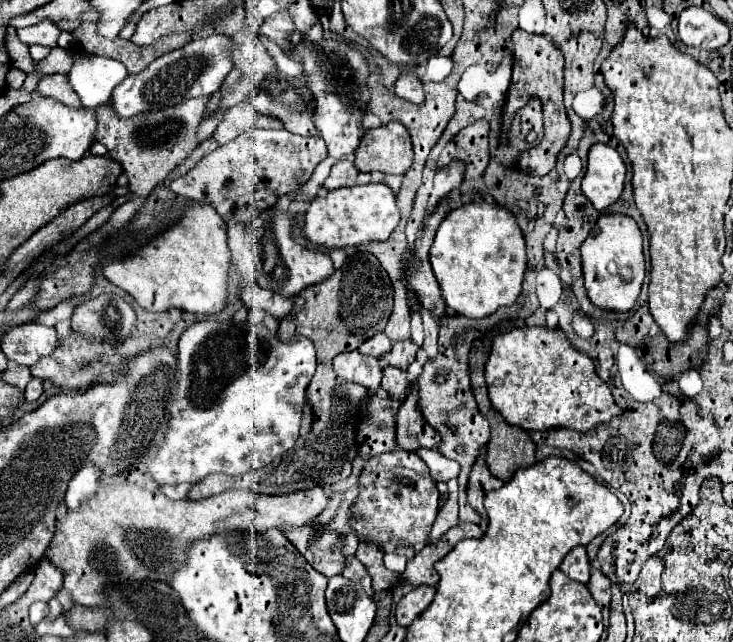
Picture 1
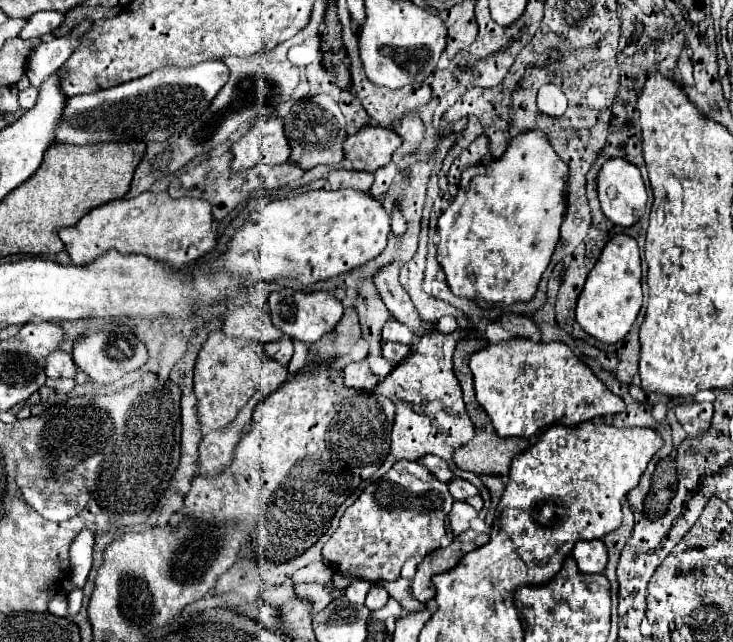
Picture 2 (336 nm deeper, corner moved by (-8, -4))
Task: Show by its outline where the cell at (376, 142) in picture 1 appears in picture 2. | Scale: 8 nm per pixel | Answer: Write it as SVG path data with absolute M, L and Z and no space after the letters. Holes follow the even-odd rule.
M366 127L344 141L344 157L352 161L354 169L370 171L390 163L392 153L402 145L402 137L388 127Z

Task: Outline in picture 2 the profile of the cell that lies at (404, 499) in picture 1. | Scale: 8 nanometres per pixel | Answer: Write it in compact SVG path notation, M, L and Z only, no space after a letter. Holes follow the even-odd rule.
M398 461L394 467L380 479L372 481L360 497L348 507L340 519L338 529L332 533L328 543L322 547L322 555L336 571L346 571L354 575L356 579L364 581L396 581L400 577L400 569L408 557L422 559L426 553L440 547L440 539L446 533L444 519L448 517L452 509L452 495L446 487L446 483L438 481L426 465L420 465L418 461Z

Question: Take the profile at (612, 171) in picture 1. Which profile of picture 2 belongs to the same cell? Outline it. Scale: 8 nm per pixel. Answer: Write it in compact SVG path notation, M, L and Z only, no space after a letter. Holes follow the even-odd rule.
M622 157L608 159L608 161L602 165L602 169L598 171L596 191L598 191L598 199L600 199L600 205L602 205L602 211L604 211L604 215L606 215L612 223L622 225L622 227L630 227L630 225L634 225L634 223L644 215L646 201L648 201L646 185L644 185L644 181L642 181L640 169L638 169L636 165L632 165L630 161L622 159Z

